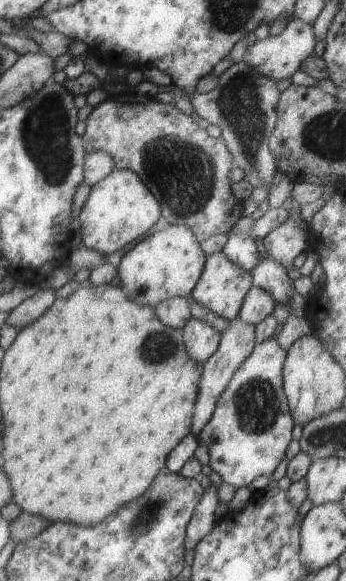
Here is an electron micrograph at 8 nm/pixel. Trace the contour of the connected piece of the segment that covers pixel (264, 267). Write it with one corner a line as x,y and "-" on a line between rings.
268,255
251,271
253,286
265,289
277,304
288,305
292,298
293,280
284,266

